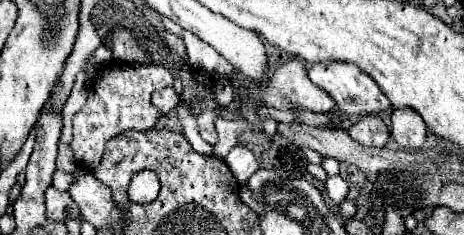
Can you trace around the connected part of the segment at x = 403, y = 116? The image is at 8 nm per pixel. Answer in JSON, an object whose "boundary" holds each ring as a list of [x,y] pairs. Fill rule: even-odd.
{"boundary":[[[398,108],[392,112],[392,138],[406,150],[416,150],[426,140],[424,120],[408,108]]]}

